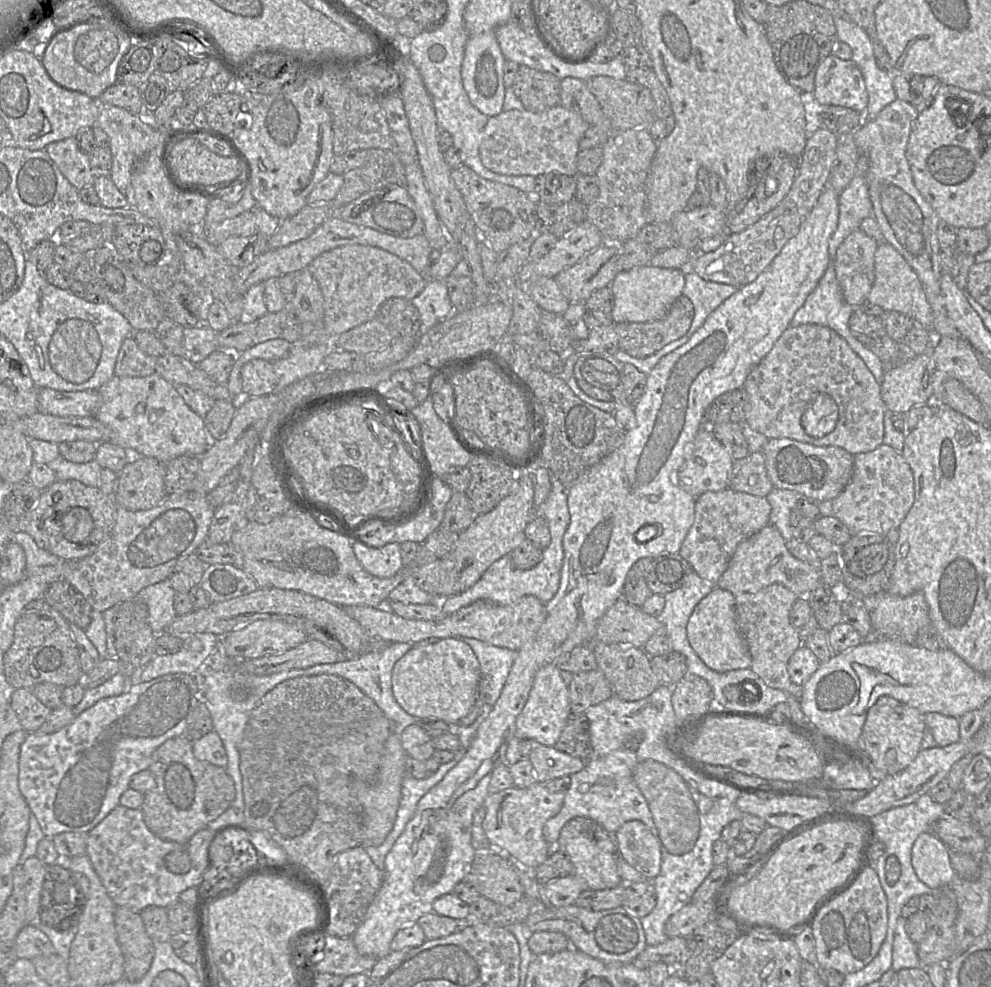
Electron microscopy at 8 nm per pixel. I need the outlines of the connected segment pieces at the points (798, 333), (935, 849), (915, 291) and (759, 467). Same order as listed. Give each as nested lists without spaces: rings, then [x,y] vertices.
[[[804,324],[788,327],[769,353],[752,369],[743,388],[748,394],[744,421],[768,439],[790,438],[814,446],[837,446],[852,455],[870,452],[883,443],[884,412],[879,382],[865,362],[832,329]]]
[[[924,832],[916,838],[911,862],[917,877],[927,886],[949,887],[955,873],[950,849],[935,834]]]
[[[886,241],[880,242],[875,253],[875,279],[867,300],[880,306],[884,311],[900,312],[909,316],[916,325],[932,331],[933,315],[922,284],[903,256]]]
[[[762,451],[734,460],[729,487],[759,497],[765,497],[773,490]]]

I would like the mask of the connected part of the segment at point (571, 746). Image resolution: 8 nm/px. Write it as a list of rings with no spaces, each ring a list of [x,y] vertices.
[[[571,713],[554,747],[585,761],[591,757],[590,725],[584,713]]]

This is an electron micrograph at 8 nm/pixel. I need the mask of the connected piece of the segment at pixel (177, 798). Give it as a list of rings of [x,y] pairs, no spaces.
[[[184,735],[170,738],[161,744],[152,755],[149,770],[152,773],[154,785],[144,793],[140,809],[148,829],[164,840],[186,843],[196,832],[206,828],[210,822],[218,818],[236,797],[233,779],[225,768],[198,760],[193,753],[193,743]]]

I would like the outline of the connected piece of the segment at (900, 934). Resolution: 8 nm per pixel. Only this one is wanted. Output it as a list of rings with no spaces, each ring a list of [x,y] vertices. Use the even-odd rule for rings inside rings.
[[[900,916],[894,930],[892,947],[892,970],[919,968],[921,963],[917,954],[917,946],[910,940],[905,930],[906,919]]]

